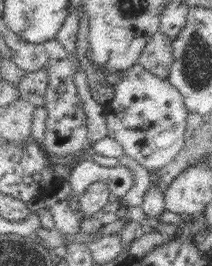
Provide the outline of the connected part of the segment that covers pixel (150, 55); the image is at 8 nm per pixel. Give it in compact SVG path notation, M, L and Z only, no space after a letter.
M161 34L149 41L139 57L139 64L160 79L168 79L173 61L171 41Z

